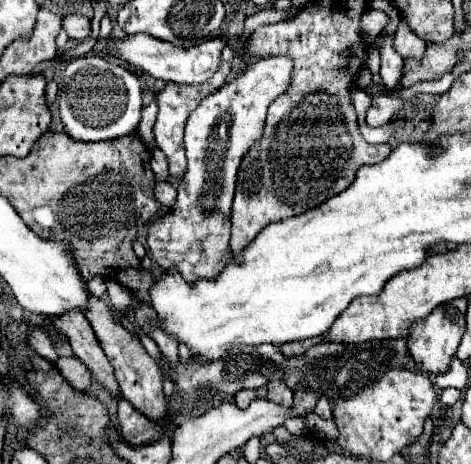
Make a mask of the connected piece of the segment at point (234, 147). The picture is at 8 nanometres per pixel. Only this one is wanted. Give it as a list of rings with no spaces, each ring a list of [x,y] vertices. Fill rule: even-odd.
[[[272,57],[272,59],[260,59],[248,69],[234,77],[232,81],[224,83],[218,91],[208,95],[198,109],[190,115],[186,123],[186,157],[188,157],[188,171],[184,173],[180,185],[178,185],[178,201],[174,209],[166,217],[154,219],[154,223],[148,229],[148,255],[162,271],[180,271],[188,283],[194,283],[194,279],[212,279],[218,275],[224,267],[224,257],[232,253],[230,249],[230,207],[234,199],[234,187],[236,187],[236,173],[238,167],[246,155],[246,151],[262,137],[264,121],[266,121],[266,109],[268,105],[282,93],[286,93],[286,87],[290,87],[290,73],[292,63],[288,57]]]

